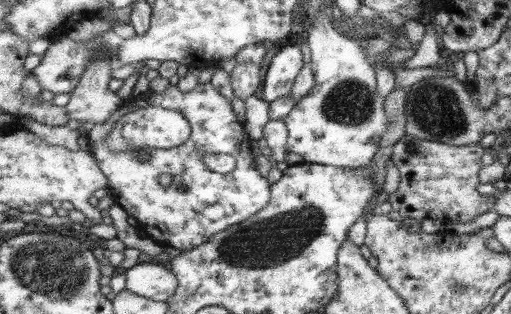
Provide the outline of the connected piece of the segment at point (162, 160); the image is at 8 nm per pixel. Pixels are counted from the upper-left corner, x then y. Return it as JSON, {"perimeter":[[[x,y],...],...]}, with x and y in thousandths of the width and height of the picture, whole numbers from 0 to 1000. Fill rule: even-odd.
{"perimeter":[[[413,261],[389,264],[378,287],[362,296],[350,287],[348,271],[331,268],[313,296],[290,290],[272,303],[256,303],[256,312],[241,322],[241,331],[221,354],[221,385],[268,344],[288,338],[311,338],[319,347],[348,354],[358,373],[364,373],[376,411],[368,449],[335,475],[290,475],[292,510],[272,516],[276,478],[229,481],[225,487],[209,468],[205,433],[213,427],[213,398],[198,389],[176,408],[168,427],[174,468],[178,468],[176,484],[190,506],[192,525],[213,576],[211,602],[223,643],[237,653],[252,688],[266,697],[272,729],[288,755],[313,780],[342,787],[360,803],[393,780],[405,768],[405,758],[442,732],[454,717],[489,697],[499,678],[511,675],[515,662],[523,659],[530,583],[515,557],[507,557],[507,545],[499,545],[499,513],[495,513],[491,468],[487,468],[491,443],[481,427],[477,392],[470,389],[460,325],[436,309]],[[405,487],[456,497],[462,513],[460,538],[444,554],[425,551],[409,538],[403,516],[397,513],[397,497]],[[311,557],[335,557],[339,564],[335,586],[327,596],[311,586]],[[352,589],[362,589],[362,602],[350,605]]]}

